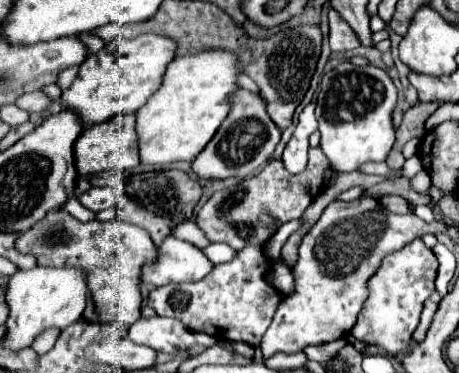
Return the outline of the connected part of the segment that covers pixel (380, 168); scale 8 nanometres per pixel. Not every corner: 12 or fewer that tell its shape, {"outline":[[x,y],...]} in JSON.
{"outline":[[364,163],[358,167],[366,175],[394,175],[400,179],[400,171],[392,173],[386,163]]}

